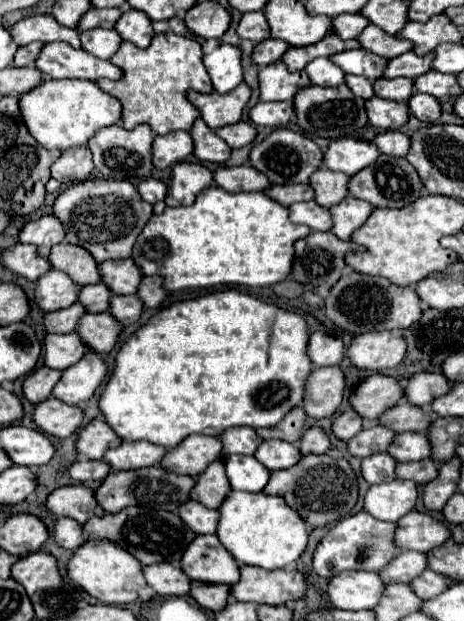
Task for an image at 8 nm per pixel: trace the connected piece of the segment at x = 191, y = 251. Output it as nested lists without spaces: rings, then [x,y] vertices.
[[[216,185],[204,189],[188,207],[166,207],[164,213],[152,215],[138,235],[132,259],[142,269],[142,275],[160,275],[166,291],[212,285],[248,285],[266,287],[284,281],[290,275],[294,259],[294,241],[310,233],[306,225],[294,225],[288,219],[288,207],[278,205],[264,193],[228,193]]]

